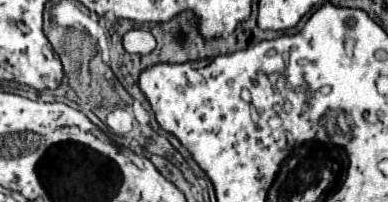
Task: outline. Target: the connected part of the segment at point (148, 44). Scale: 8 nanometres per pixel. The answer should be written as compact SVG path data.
M132 29L124 35L124 49L128 53L150 53L150 51L154 51L154 43L156 43L156 39L152 37L150 31Z

